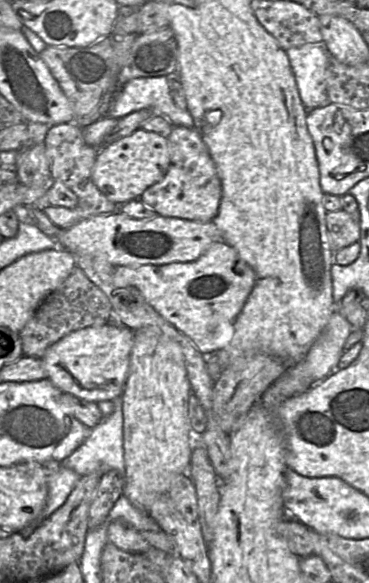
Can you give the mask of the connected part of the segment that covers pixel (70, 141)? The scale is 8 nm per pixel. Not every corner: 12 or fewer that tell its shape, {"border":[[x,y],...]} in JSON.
{"border":[[76,123],[51,126],[43,143],[51,178],[78,197],[43,209],[67,229],[120,213],[92,181],[100,148]]}

